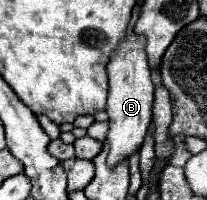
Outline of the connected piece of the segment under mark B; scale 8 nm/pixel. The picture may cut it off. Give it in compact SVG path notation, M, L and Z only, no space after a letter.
M129 32L109 62L109 98L107 98L107 114L109 114L109 132L107 146L109 156L107 162L115 168L119 162L129 160L129 156L137 154L145 142L147 128L153 118L153 82L145 54L145 40L135 32Z

